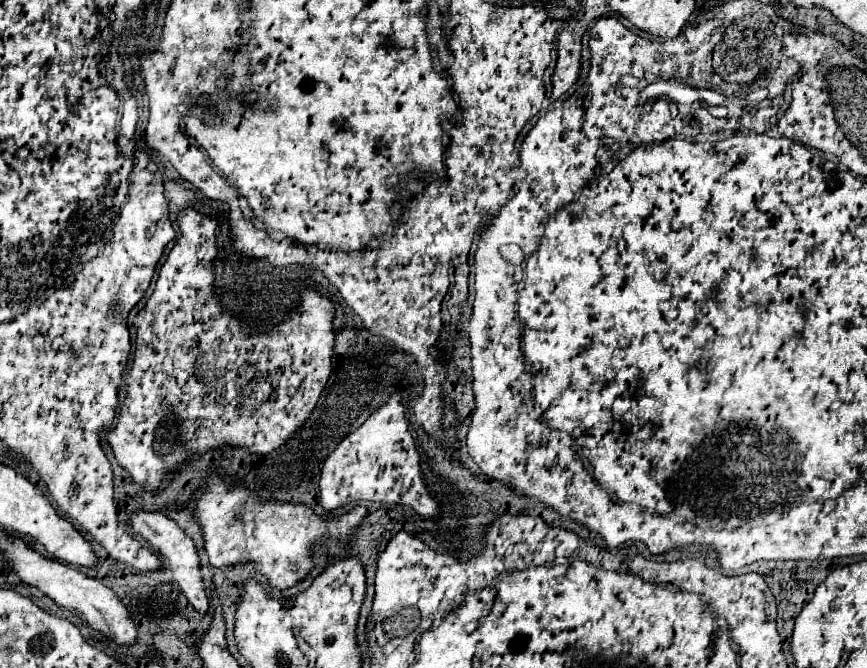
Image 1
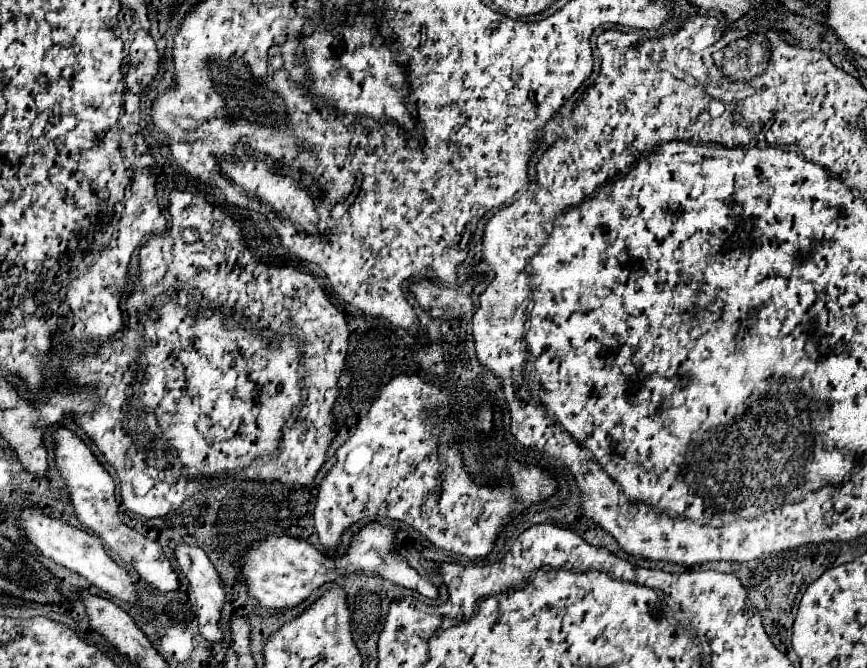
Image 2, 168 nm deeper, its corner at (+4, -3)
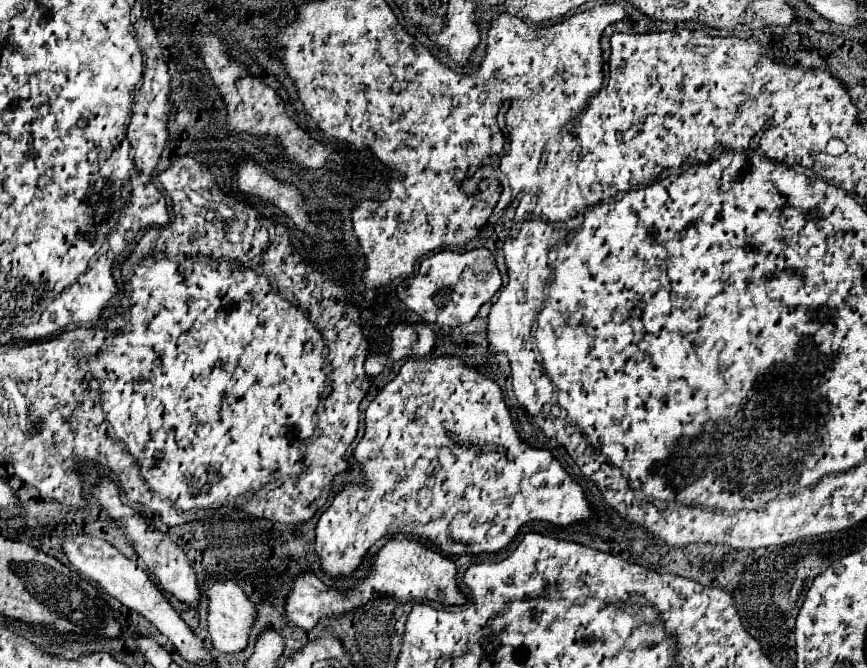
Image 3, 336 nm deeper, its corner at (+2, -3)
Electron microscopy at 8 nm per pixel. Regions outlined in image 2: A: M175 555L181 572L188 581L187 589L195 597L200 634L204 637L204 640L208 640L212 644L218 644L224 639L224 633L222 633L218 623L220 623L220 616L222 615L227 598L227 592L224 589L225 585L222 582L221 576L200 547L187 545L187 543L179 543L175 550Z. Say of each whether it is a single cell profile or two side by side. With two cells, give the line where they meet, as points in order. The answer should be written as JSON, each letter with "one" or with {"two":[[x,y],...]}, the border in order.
{"A":"one"}

